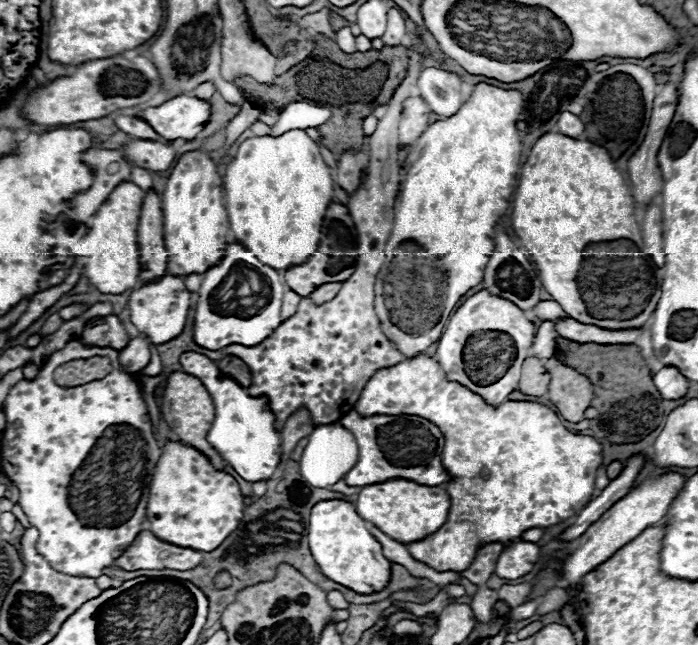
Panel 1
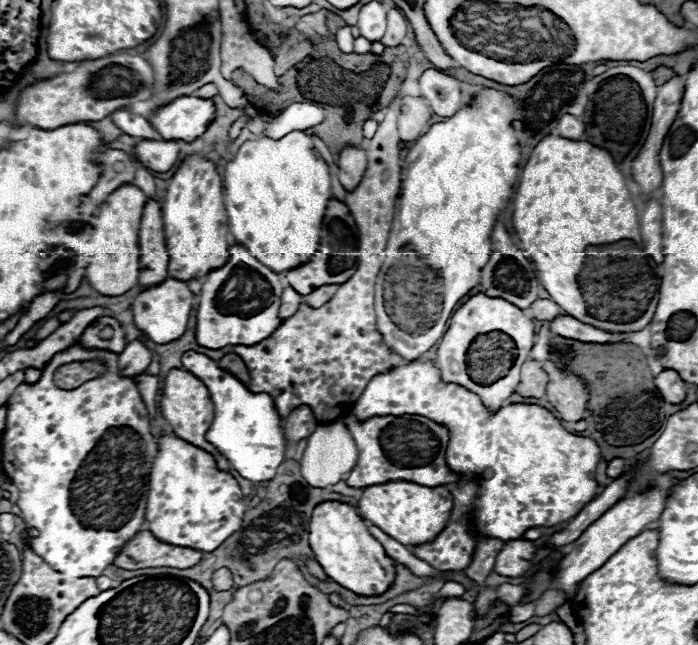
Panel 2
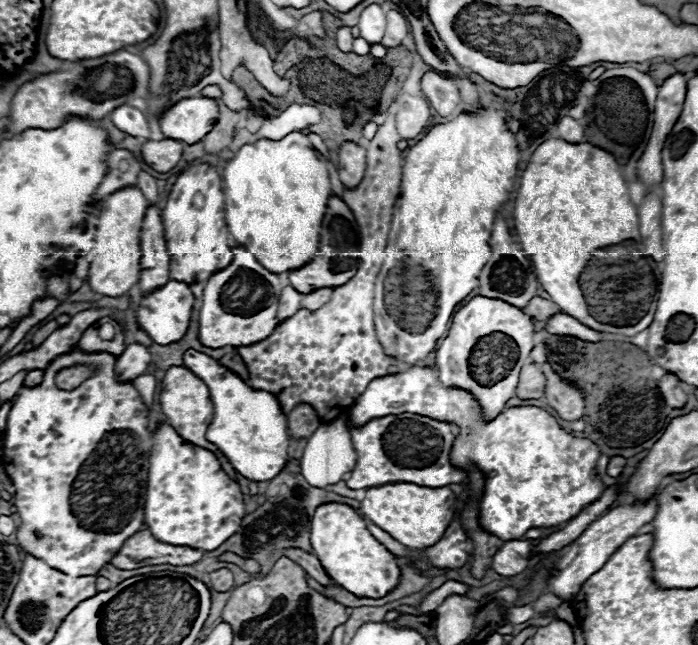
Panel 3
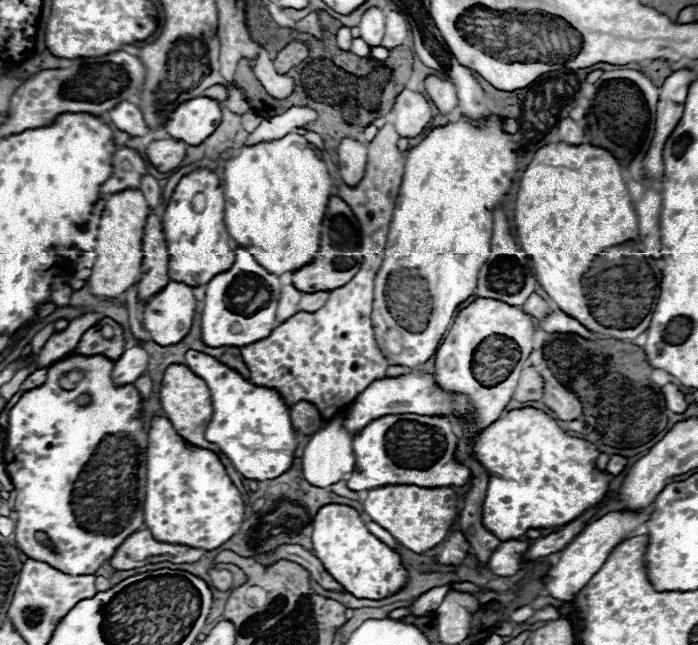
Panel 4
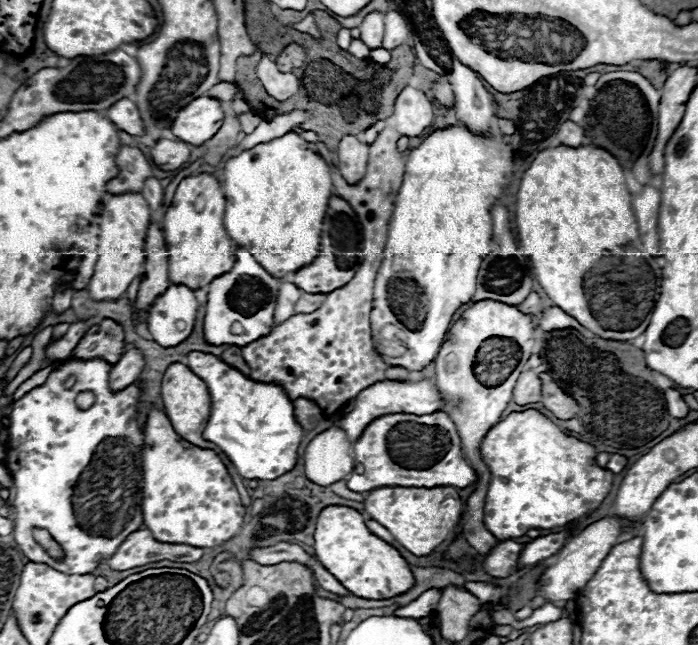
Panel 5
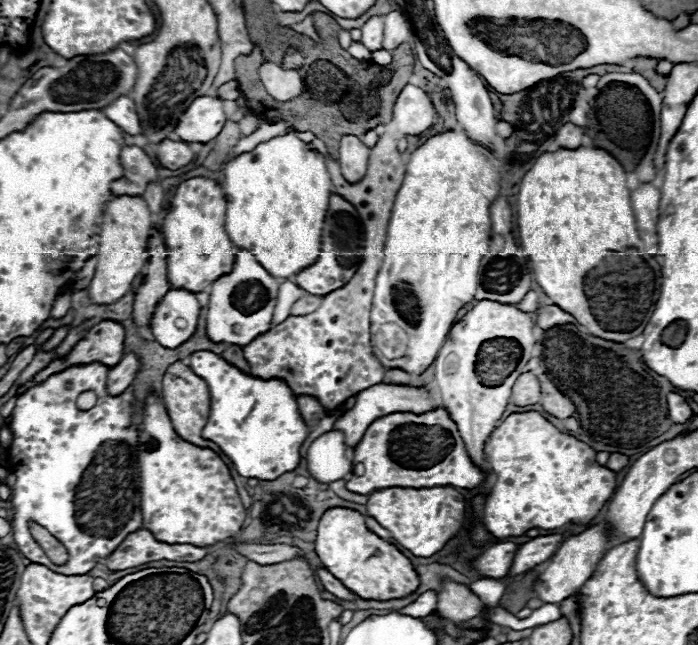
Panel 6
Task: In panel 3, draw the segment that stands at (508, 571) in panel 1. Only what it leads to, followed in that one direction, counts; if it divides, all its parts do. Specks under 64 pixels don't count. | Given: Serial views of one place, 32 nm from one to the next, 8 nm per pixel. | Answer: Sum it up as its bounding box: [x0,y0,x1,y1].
[492,540,532,576]

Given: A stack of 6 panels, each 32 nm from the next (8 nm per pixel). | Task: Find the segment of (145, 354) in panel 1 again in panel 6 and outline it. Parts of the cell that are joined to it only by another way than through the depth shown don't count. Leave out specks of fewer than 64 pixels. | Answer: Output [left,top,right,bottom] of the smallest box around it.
[106,354,140,396]

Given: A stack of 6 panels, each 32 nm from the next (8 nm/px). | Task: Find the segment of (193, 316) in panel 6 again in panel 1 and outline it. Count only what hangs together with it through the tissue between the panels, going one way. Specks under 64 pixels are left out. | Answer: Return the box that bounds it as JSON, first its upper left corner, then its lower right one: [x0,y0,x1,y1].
[128,274,192,344]

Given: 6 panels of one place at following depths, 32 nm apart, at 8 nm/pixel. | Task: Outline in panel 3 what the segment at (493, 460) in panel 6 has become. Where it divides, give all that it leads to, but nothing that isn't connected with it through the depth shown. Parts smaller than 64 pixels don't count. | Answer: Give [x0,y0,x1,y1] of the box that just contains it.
[346,366,604,540]

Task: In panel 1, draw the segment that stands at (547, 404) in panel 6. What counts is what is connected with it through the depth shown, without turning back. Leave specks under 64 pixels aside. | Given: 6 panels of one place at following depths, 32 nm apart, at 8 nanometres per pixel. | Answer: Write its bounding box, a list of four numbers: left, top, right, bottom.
[546,360,592,422]

